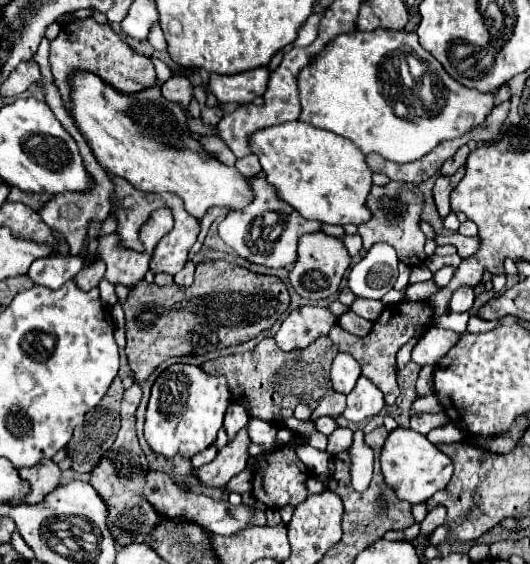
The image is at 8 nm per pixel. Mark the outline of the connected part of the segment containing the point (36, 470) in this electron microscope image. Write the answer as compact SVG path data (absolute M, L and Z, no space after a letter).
M43 460L33 468L21 468L21 480L29 480L29 496L19 500L17 504L37 504L41 502L51 490L59 486L61 470L53 460Z

